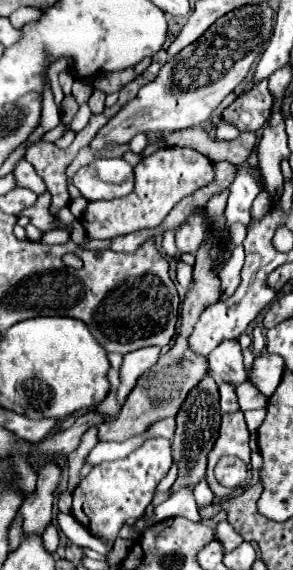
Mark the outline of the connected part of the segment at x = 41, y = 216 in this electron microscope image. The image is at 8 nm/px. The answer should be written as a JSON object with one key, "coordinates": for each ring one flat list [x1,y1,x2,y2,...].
{"coordinates":[[42,193,42,195,38,195,36,203,32,207,24,209,18,217,28,217,30,223,34,227,38,227,40,231,52,231,52,229,66,229,66,231,70,231,68,225,64,225,60,221,54,221,54,217,48,211,48,205,50,205,50,195]]}

